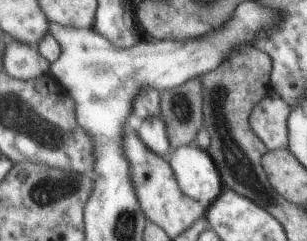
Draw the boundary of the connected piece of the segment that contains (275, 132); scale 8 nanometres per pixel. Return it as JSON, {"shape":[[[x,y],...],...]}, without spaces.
{"shape":[[[273,91],[252,107],[248,122],[266,150],[287,148],[289,111],[290,106]]]}

